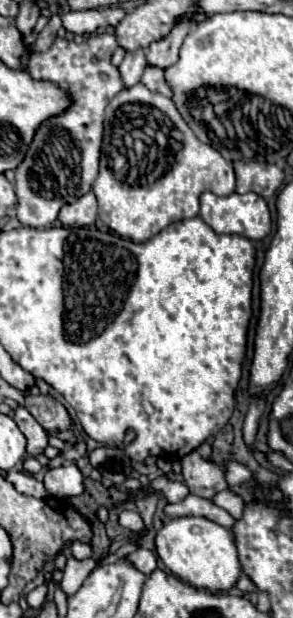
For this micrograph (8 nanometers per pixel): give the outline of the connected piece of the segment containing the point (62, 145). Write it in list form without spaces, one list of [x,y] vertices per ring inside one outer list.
[[[100,33],[84,43],[56,39],[48,51],[32,53],[28,63],[30,77],[58,85],[70,97],[70,105],[38,127],[22,163],[16,167],[16,217],[22,225],[50,227],[62,205],[74,203],[92,189],[98,175],[104,109],[122,89],[118,69],[110,63],[116,47],[114,35]]]

